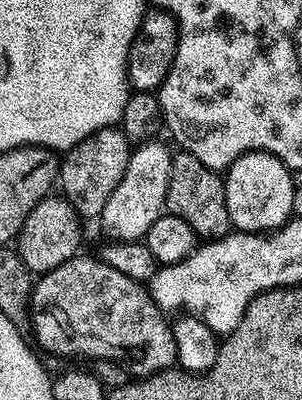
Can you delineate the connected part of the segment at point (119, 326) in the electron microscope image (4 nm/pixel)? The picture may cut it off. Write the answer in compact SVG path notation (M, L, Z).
M79 255L60 263L52 271L41 274L30 290L30 325L34 337L50 353L58 357L91 357L94 361L123 361L130 365L135 378L150 377L165 369L175 368L176 339L171 322L157 303L150 297L150 290L143 282L128 279L128 275L108 267L97 256Z

